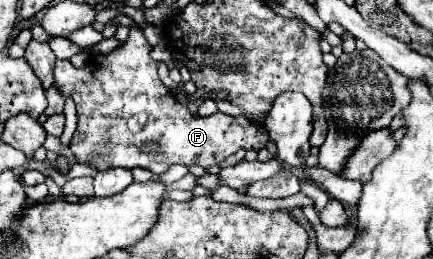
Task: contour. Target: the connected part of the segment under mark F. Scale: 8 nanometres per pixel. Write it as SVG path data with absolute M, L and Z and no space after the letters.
M131 25L129 39L113 49L109 55L93 55L87 65L76 68L71 61L56 61L54 81L63 96L71 96L77 105L77 129L71 139L71 151L81 165L107 171L111 167L135 169L143 167L155 175L165 173L171 165L201 165L213 167L233 155L237 149L263 149L269 141L265 127L253 125L245 117L231 117L225 113L213 113L209 117L191 115L191 111L169 93L157 75L157 61L151 57L153 45L145 39L139 27Z

